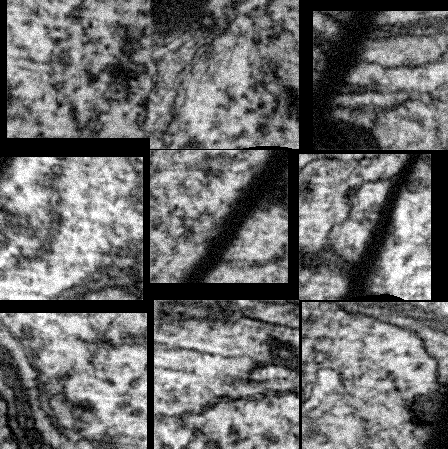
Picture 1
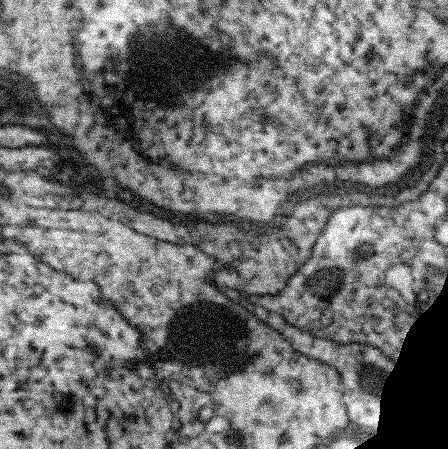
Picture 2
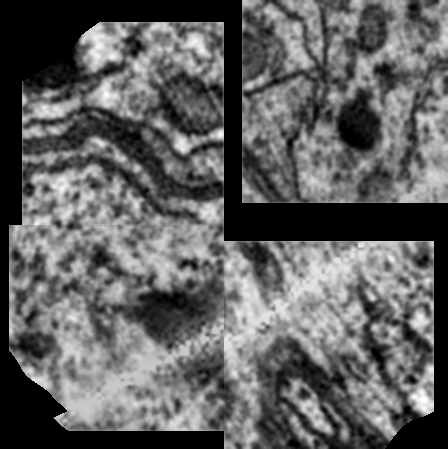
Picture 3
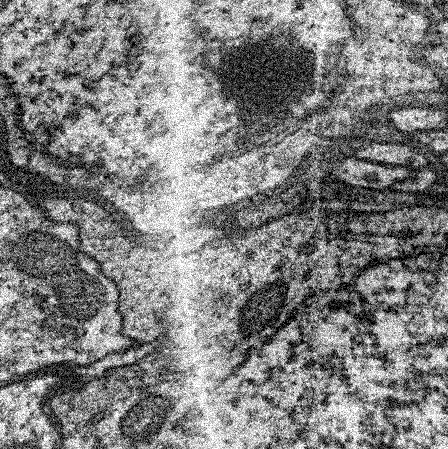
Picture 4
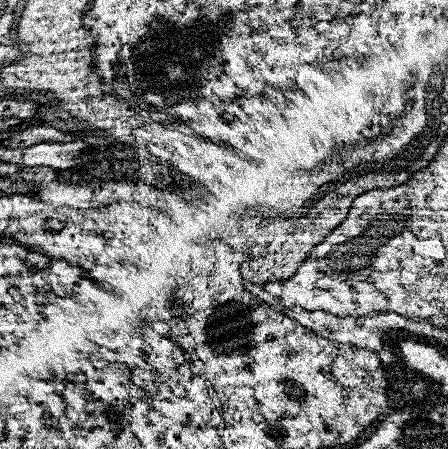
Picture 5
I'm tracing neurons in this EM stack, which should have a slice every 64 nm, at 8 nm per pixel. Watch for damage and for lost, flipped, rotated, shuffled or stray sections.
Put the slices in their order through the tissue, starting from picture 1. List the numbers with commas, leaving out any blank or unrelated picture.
1, 2, 5, 3, 4

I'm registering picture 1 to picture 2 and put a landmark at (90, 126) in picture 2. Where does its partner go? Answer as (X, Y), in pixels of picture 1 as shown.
(36, 272)

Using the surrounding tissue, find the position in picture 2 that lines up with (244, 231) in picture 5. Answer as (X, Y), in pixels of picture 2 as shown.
(221, 239)

